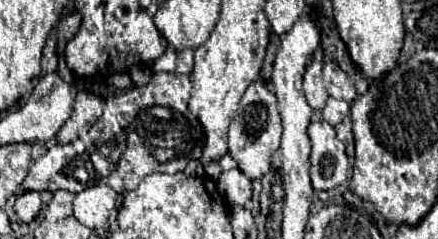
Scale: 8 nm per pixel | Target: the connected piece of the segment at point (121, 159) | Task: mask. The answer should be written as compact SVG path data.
M153 72L147 84L133 86L131 90L125 90L107 98L101 118L95 120L95 124L91 124L85 136L67 144L57 142L41 158L33 162L33 166L27 170L27 176L21 184L23 190L81 192L83 188L89 188L95 184L107 184L117 194L125 194L137 188L141 178L151 172L163 172L163 174L181 172L189 160L201 158L201 124L199 124L199 118L193 116L187 106L191 88L193 86L191 86L189 74Z

